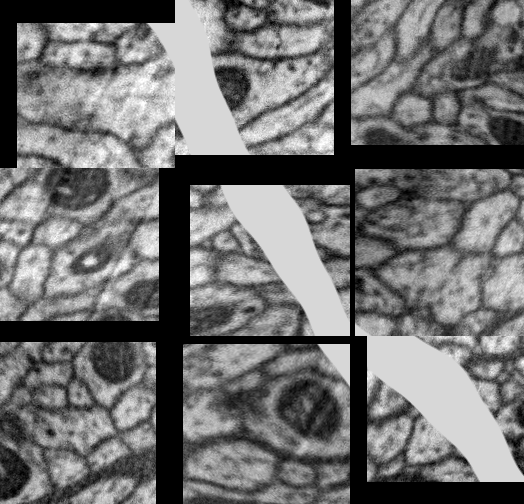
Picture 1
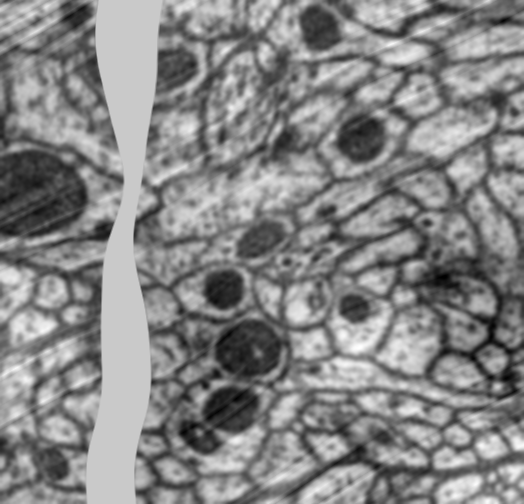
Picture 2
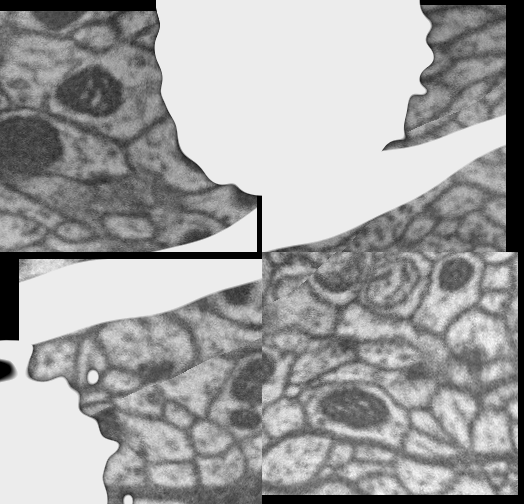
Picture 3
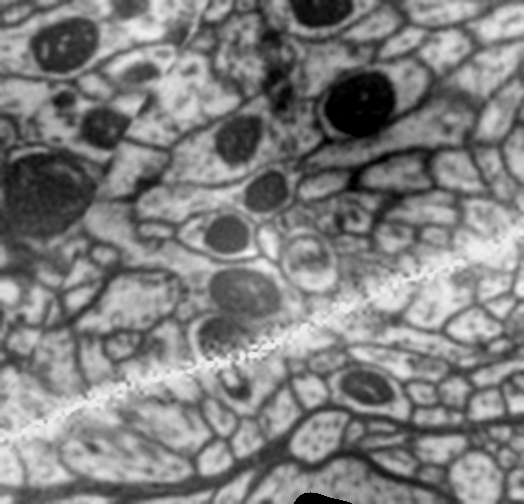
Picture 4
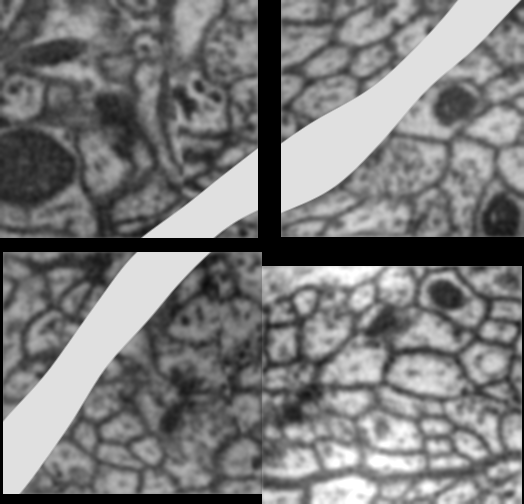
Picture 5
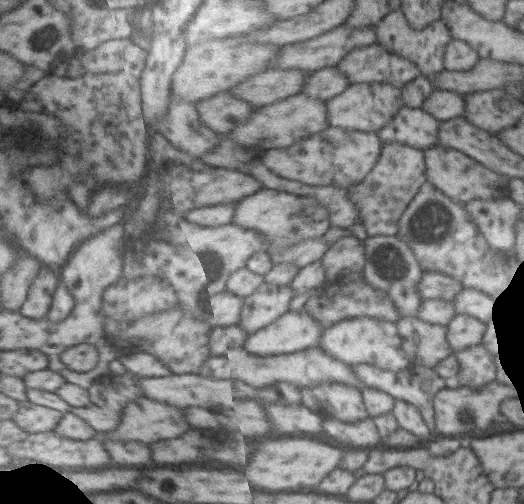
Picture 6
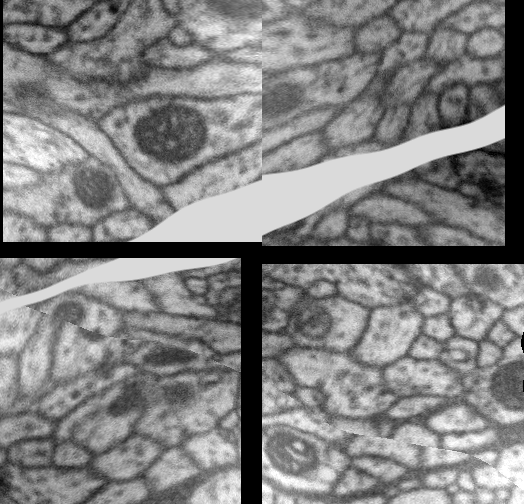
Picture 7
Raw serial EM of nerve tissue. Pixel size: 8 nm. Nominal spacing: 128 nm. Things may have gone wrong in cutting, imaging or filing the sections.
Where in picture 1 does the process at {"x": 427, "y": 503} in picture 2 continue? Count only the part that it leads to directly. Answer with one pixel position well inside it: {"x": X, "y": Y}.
{"x": 343, "y": 503}

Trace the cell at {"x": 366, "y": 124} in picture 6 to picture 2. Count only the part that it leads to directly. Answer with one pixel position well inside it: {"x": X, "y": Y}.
{"x": 459, "y": 126}

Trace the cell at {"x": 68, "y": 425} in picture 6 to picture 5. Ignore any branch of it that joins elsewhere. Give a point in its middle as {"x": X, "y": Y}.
{"x": 157, "y": 486}

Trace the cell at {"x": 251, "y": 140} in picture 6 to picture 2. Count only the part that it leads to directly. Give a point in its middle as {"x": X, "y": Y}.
{"x": 363, "y": 141}

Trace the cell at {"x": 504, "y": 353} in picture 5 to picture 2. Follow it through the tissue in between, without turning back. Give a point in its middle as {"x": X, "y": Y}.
{"x": 495, "y": 357}

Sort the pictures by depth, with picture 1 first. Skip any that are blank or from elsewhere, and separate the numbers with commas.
1, 7, 3, 4, 2, 5, 6

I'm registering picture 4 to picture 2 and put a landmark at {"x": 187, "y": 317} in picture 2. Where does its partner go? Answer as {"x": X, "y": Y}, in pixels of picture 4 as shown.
{"x": 183, "y": 260}

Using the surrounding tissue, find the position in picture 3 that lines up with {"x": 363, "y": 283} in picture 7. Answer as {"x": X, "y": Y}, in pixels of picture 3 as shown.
{"x": 428, "y": 250}

